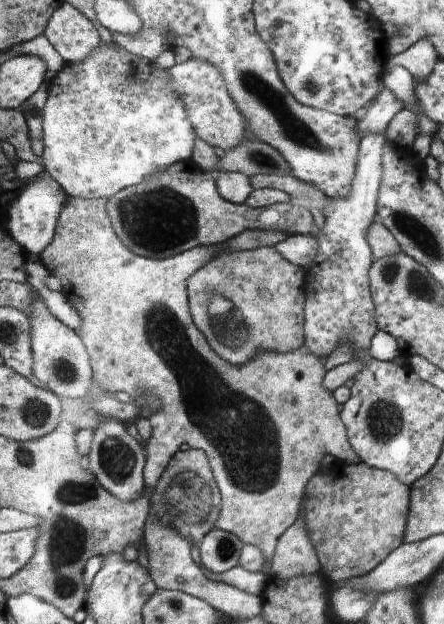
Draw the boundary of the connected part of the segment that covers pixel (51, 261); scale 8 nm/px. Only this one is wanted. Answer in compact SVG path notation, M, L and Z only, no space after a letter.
M69 197L61 216L56 240L41 255L42 261L50 271L55 276L63 279L63 291L67 294L67 301L70 301L72 306L77 308L77 311L82 317L84 327L79 332L79 335L82 335L82 342L89 350L90 364L93 367L96 389L101 392L103 391L103 393L110 393L111 395L125 392L137 401L137 403L140 403L143 398L159 398L161 400L162 406L160 409L148 419L152 425L152 434L146 442L148 459L146 463L147 489L149 491L155 489L162 471L165 471L170 459L175 455L175 452L179 451L179 446L183 445L183 443L187 443L190 448L207 451L207 455L211 455L211 467L215 467L215 479L219 479L219 487L223 487L223 519L218 519L217 528L235 534L242 540L243 545L252 545L260 548L264 555L269 557L269 565L261 571L268 576L272 555L277 549L278 539L297 521L298 515L300 514L299 503L301 503L301 497L303 497L303 489L305 489L307 481L319 469L319 463L321 463L325 455L331 454L336 461L344 463L357 463L360 459L349 443L343 420L339 419L339 409L337 409L337 403L335 403L336 399L331 397L332 393L329 393L329 390L325 391L321 387L321 381L325 377L326 368L323 367L323 359L316 356L304 343L297 350L285 353L259 350L253 359L251 359L251 363L242 363L243 367L225 361L218 352L211 349L209 343L205 341L202 331L199 331L198 326L194 323L193 313L190 311L188 281L211 258L214 258L214 255L218 254L219 250L226 252L227 248L233 248L234 250L254 250L255 248L263 246L276 246L290 235L287 232L277 230L245 230L225 244L191 248L182 254L177 254L164 260L149 259L132 252L122 242L122 239L119 239L117 232L114 230L113 220L110 218L109 203L110 199L108 198Z

